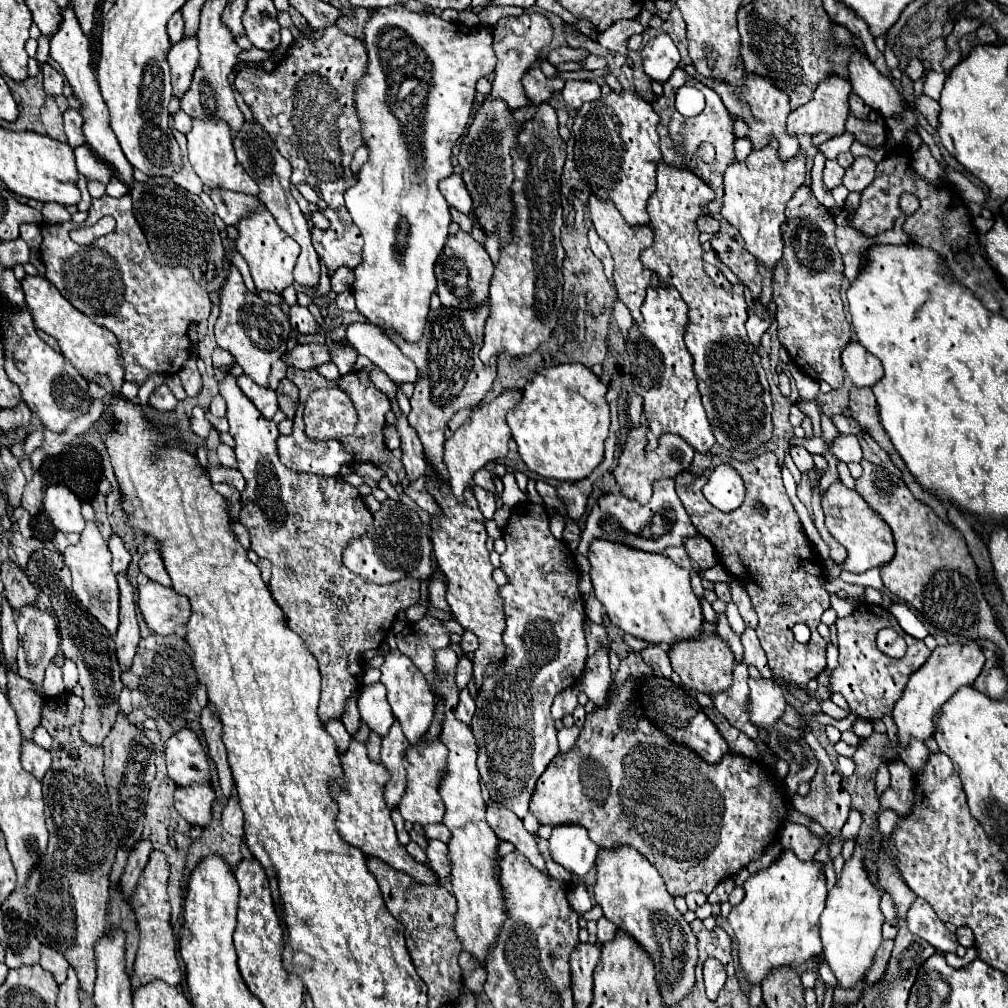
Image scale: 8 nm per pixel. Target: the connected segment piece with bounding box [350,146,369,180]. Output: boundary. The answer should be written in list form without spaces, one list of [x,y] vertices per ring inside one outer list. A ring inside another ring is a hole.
[[[361,146],[359,147],[353,156],[353,160],[352,160],[352,166],[350,166],[350,168],[352,168],[352,172],[354,172],[354,176],[356,176],[356,180],[358,180],[358,176],[362,165],[365,164],[369,159],[369,150],[367,149],[367,147],[365,146]]]

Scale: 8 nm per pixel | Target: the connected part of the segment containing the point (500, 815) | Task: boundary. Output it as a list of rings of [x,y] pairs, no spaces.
[[[490,800],[486,804],[486,820],[488,820],[488,824],[492,826],[492,830],[496,832],[496,836],[500,840],[512,842],[516,846],[516,850],[520,850],[526,858],[530,858],[530,862],[538,870],[548,874],[544,858],[540,856],[540,850],[538,850],[534,838],[528,834],[528,830],[524,828],[522,820],[512,810],[508,810],[506,806]]]

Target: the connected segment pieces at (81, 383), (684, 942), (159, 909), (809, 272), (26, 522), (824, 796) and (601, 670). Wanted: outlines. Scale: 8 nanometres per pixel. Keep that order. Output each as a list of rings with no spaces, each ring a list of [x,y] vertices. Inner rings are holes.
[[[28,310],[4,330],[6,336],[6,374],[22,390],[22,400],[38,416],[46,430],[54,434],[64,434],[68,424],[84,416],[90,408],[88,398],[88,380],[60,354],[54,352],[36,332],[32,316]]]
[[[632,848],[602,850],[596,858],[598,880],[594,900],[602,906],[604,916],[634,938],[656,966],[656,982],[664,1006],[676,1006],[694,988],[694,968],[698,962],[698,938],[692,926],[676,910],[664,880],[656,868]],[[664,960],[664,966],[662,966]]]
[[[154,850],[138,880],[136,892],[132,894],[132,902],[138,918],[138,930],[140,930],[140,946],[134,962],[134,978],[140,984],[148,984],[152,980],[164,980],[170,986],[178,986],[182,980],[182,970],[176,958],[176,938],[170,926],[172,908],[166,892],[168,878],[170,878],[170,864],[160,850]]]
[[[800,186],[788,202],[782,236],[784,256],[774,270],[772,282],[778,338],[788,350],[792,362],[800,366],[806,376],[818,382],[824,380],[836,390],[844,380],[840,354],[852,336],[840,300],[844,262],[836,248],[834,216],[816,202],[808,186]]]
[[[18,506],[14,512],[12,512],[12,518],[16,520],[16,524],[18,524],[18,530],[20,530],[20,534],[24,536],[24,538],[30,538],[32,536],[32,530],[30,530],[30,512],[26,512],[22,506]]]
[[[808,732],[808,734],[804,736],[804,740],[810,742],[812,750],[814,750],[816,756],[818,756],[818,772],[816,772],[816,776],[812,778],[812,782],[810,782],[810,792],[808,792],[806,796],[800,796],[800,794],[794,794],[794,796],[792,796],[792,806],[794,806],[798,812],[802,812],[802,814],[806,814],[806,816],[812,816],[816,822],[820,822],[826,832],[838,834],[840,826],[846,822],[848,812],[850,812],[850,794],[848,794],[848,790],[846,790],[846,780],[844,780],[844,776],[836,770],[836,766],[830,762],[826,750],[820,746],[820,742],[814,738],[812,732]]]
[[[604,648],[586,660],[584,674],[578,678],[576,686],[580,692],[586,692],[586,696],[596,704],[596,708],[608,704],[612,672],[608,668],[608,652]]]

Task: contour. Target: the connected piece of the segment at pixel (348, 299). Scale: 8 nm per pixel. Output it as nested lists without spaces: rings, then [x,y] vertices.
[[[348,290],[348,292],[338,294],[338,296],[336,296],[336,306],[338,306],[338,310],[344,312],[344,314],[356,310],[356,306],[354,306],[354,298],[352,298],[352,292]]]

